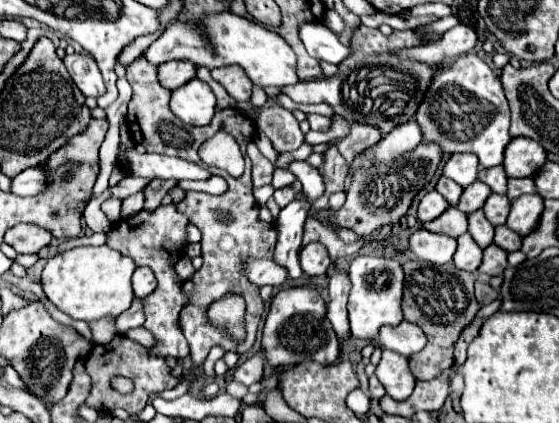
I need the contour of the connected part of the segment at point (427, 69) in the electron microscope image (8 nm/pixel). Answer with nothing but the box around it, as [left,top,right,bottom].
[283,24,443,136]

